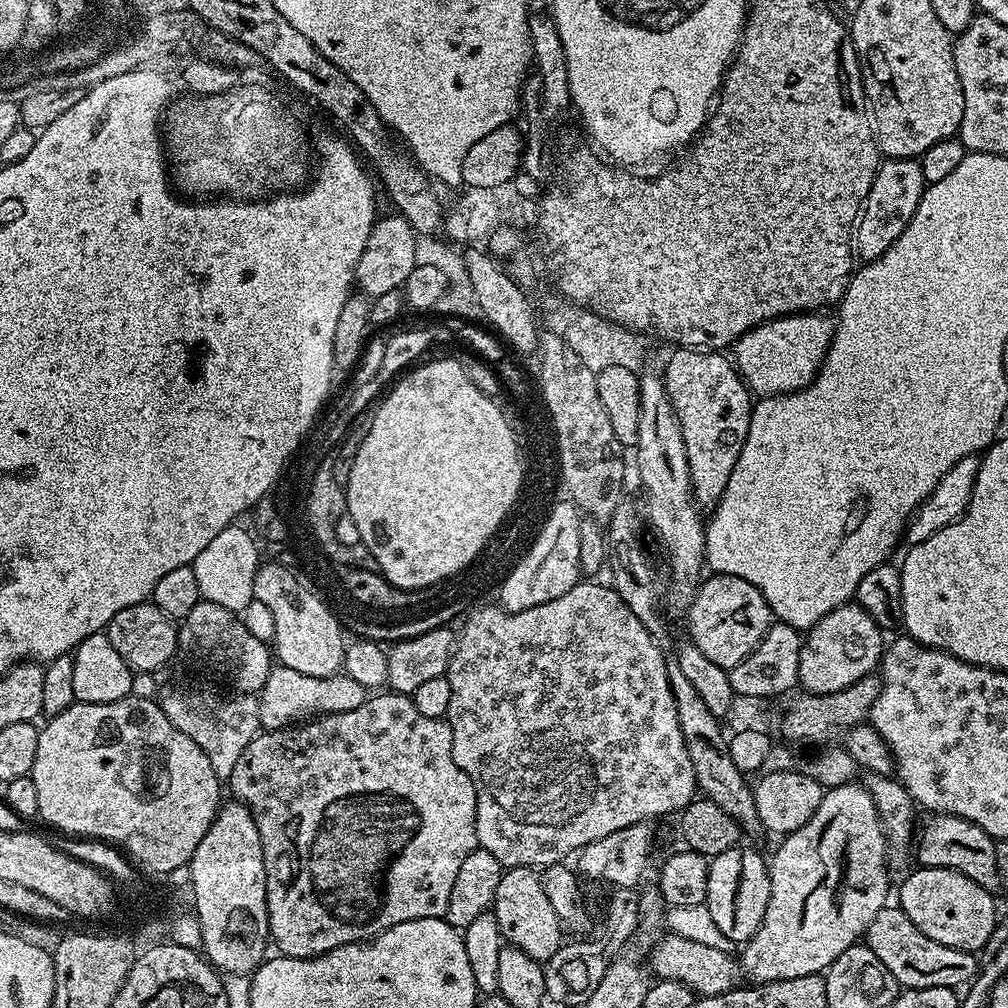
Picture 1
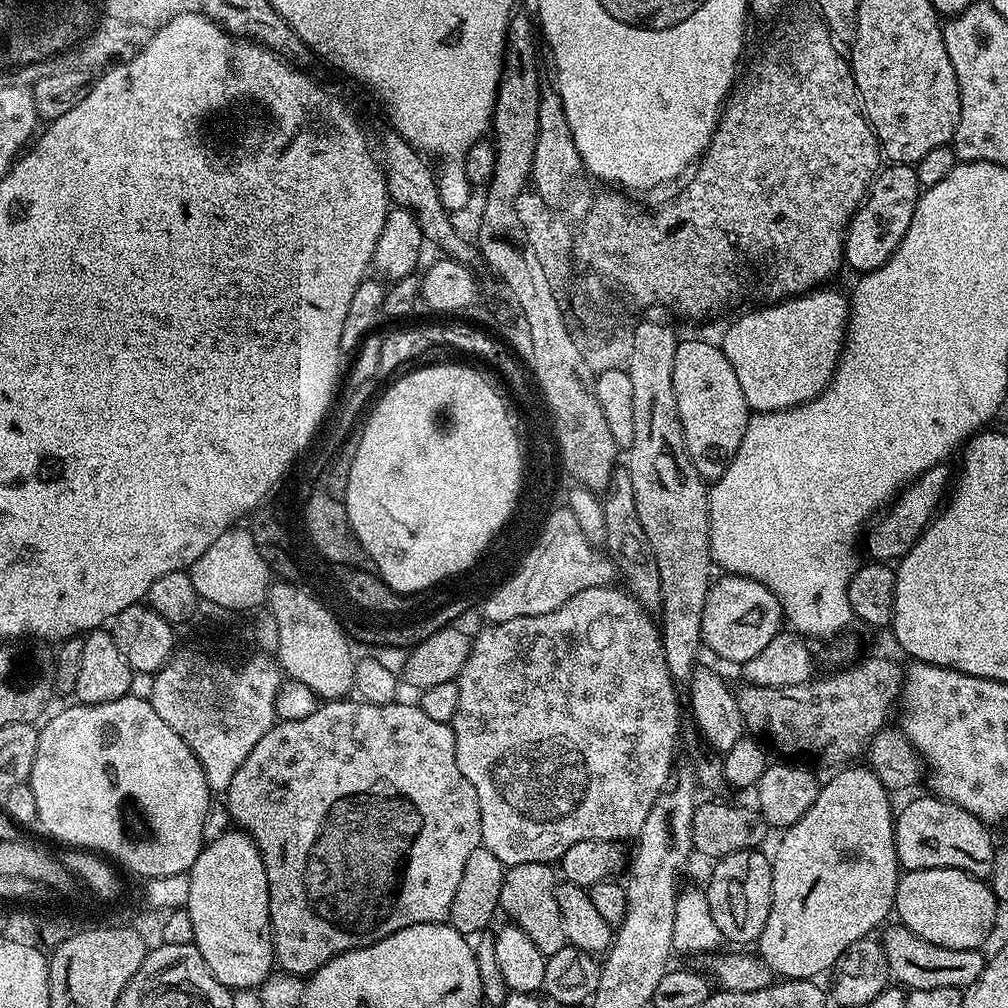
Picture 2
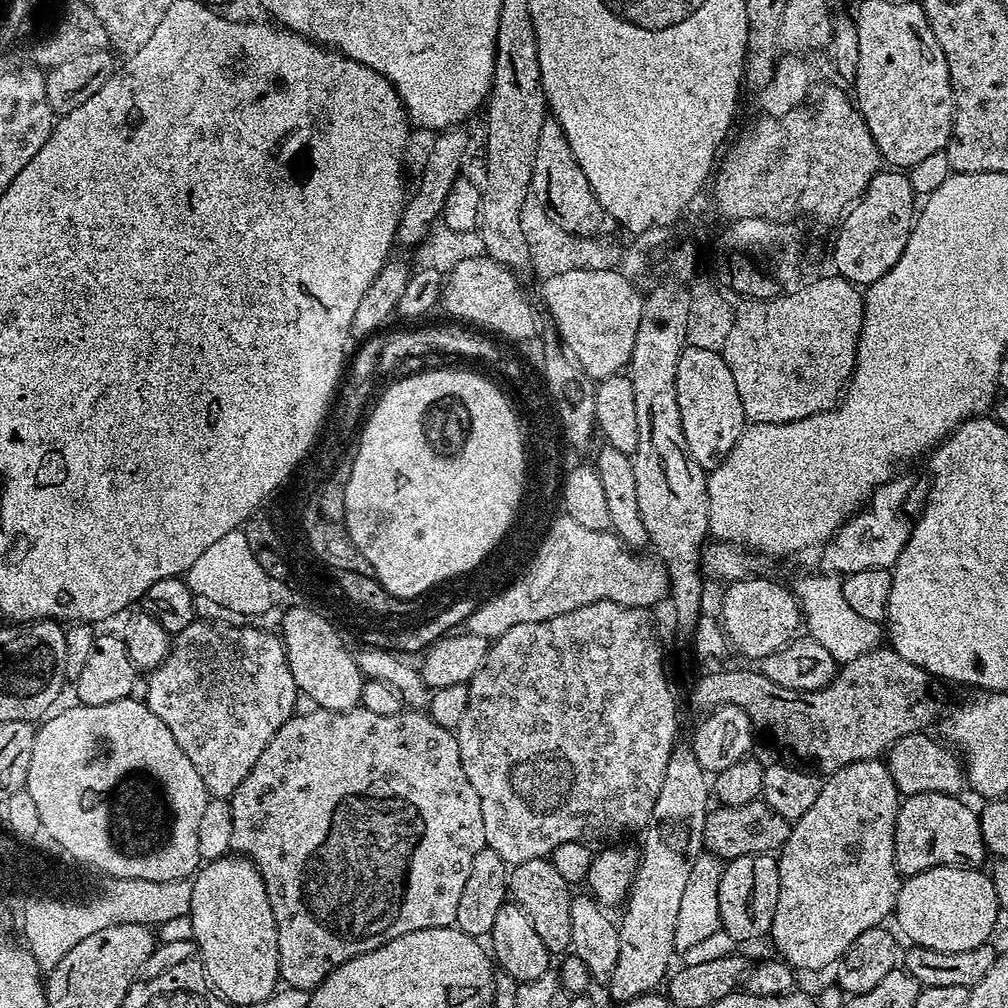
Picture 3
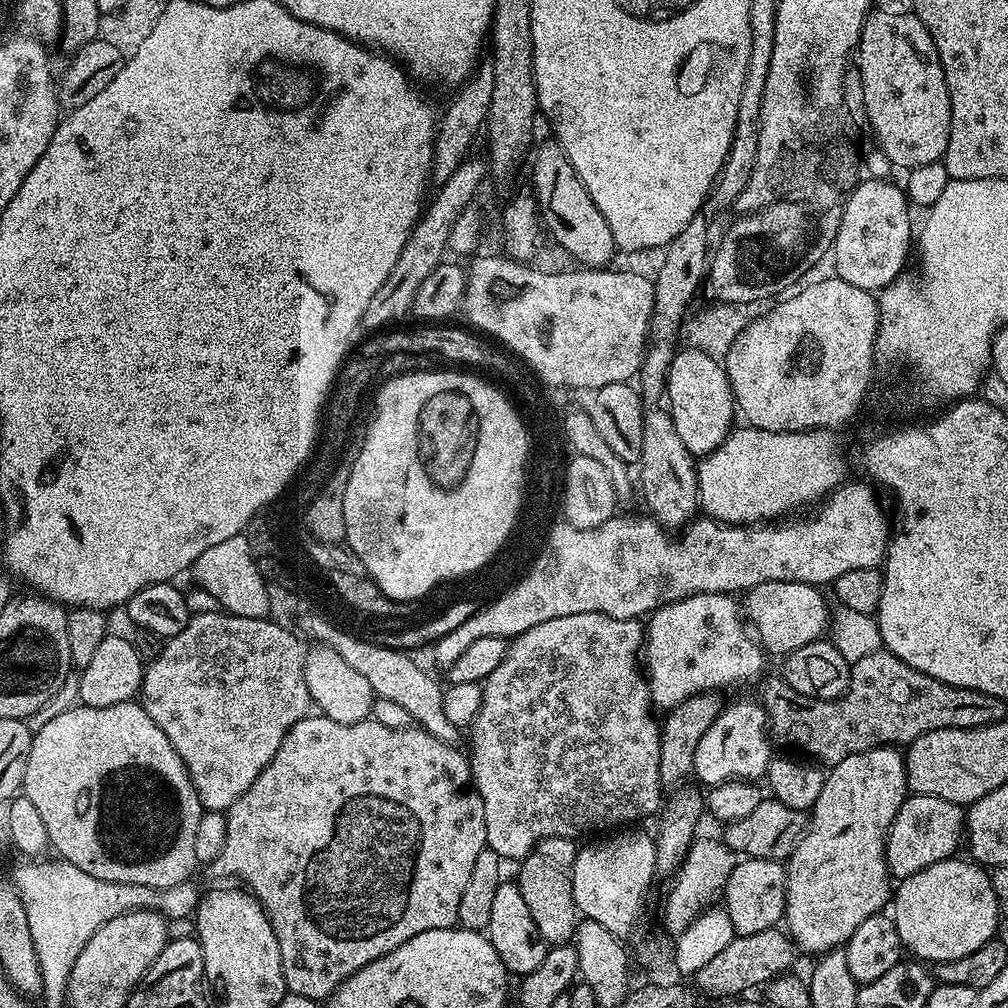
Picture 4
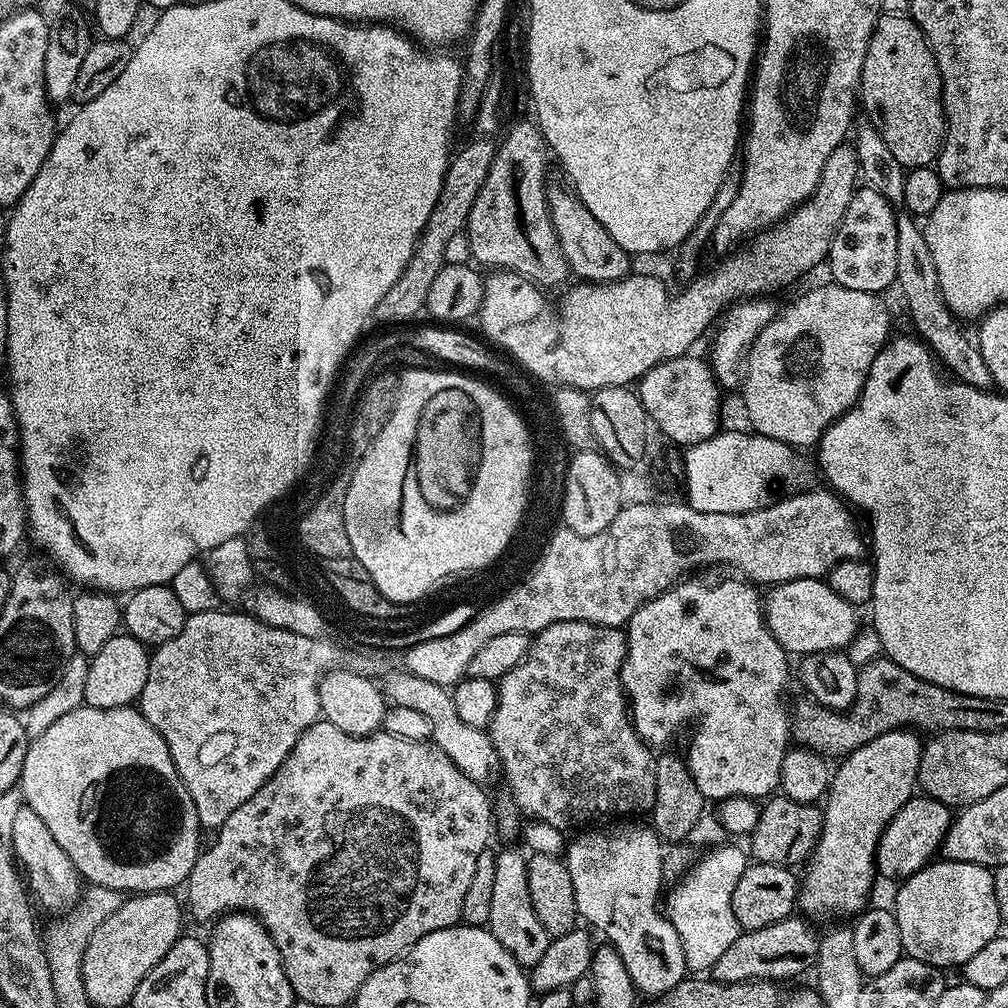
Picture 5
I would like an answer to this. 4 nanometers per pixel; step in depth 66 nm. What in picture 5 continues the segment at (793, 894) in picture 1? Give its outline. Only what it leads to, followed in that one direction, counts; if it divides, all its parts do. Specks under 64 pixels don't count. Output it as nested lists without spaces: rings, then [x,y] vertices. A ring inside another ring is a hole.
[[[899,728],[866,742],[839,761],[840,769],[831,773],[822,804],[820,837],[806,861],[798,888],[798,908],[805,917],[855,917],[865,911],[872,883],[878,880],[876,847],[884,827],[917,791],[921,751],[921,737]]]

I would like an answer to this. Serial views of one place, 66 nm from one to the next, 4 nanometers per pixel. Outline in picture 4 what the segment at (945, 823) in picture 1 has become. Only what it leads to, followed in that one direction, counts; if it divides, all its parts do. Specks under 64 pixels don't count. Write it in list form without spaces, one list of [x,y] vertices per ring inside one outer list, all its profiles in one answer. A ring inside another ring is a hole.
[[[909,795],[902,802],[888,832],[884,856],[893,877],[913,876],[923,868],[934,866],[940,860],[951,860],[961,851],[966,836],[966,812],[961,805],[946,802],[946,798]]]

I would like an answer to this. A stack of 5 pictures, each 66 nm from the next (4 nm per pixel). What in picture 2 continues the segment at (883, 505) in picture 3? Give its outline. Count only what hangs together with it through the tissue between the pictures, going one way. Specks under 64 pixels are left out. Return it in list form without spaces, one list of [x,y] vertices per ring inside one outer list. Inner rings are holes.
[[[947,463],[935,464],[930,470],[923,472],[918,479],[913,480],[912,483],[892,501],[887,511],[867,529],[866,540],[868,536],[868,552],[872,555],[869,557],[871,557],[873,561],[899,561],[900,557],[906,555],[918,542],[918,538],[928,529],[929,524],[936,519],[938,513],[941,511],[942,505],[945,503],[946,493],[950,488],[948,467],[949,465]]]

